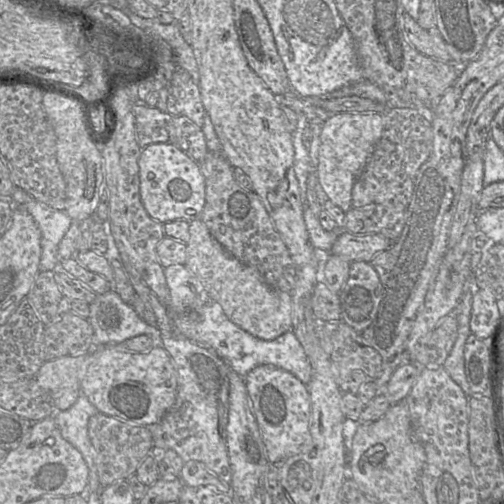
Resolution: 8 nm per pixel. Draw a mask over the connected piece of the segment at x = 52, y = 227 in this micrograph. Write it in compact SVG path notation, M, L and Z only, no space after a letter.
M15 188L11 200L32 216L41 231L40 271L54 271L60 263L59 244L73 219L65 210L46 206L20 188Z

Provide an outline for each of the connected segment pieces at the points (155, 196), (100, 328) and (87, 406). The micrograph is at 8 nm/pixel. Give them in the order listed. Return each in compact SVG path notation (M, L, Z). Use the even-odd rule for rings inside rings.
M156 143L142 149L138 165L141 201L151 218L161 223L200 220L205 205L205 179L195 161L174 145Z
M111 289L96 295L90 304L88 321L94 330L93 348L118 344L138 335L147 335L152 338L154 346L161 346L158 328L143 321Z
M82 394L70 408L55 412L55 422L62 436L80 451L89 467L88 484L80 494L84 498L103 488L97 474L95 449L88 435L89 418L97 413L100 413L98 409Z

